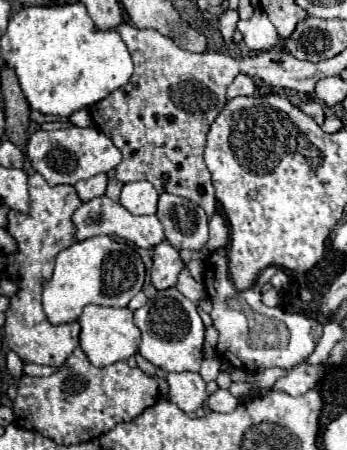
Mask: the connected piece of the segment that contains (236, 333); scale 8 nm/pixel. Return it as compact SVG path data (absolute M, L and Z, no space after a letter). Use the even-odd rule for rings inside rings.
M216 249L214 253L210 253L210 257L206 259L206 293L208 293L208 299L212 301L214 309L210 313L212 321L214 321L214 327L218 331L218 357L222 361L228 361L232 367L236 369L242 369L246 373L258 373L258 371L264 371L268 367L282 367L282 369L288 369L288 367L294 367L296 363L302 363L306 361L316 343L320 341L322 337L322 323L318 319L312 319L308 315L302 315L302 313L286 313L284 309L280 307L266 307L260 297L262 297L262 285L270 281L270 277L276 273L276 267L268 267L260 273L260 277L256 279L254 287L246 289L246 291L238 291L230 279L230 273L228 273L228 259L226 259L226 251L224 249Z

